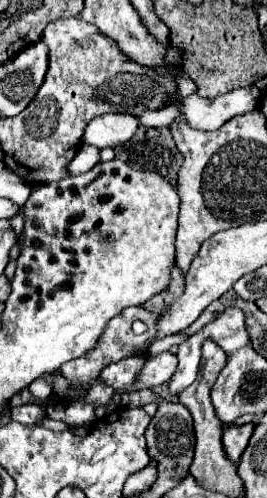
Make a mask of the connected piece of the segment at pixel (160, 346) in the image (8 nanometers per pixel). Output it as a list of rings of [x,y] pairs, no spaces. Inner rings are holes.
[[[171,336],[171,338],[165,338],[165,340],[157,340],[151,348],[149,348],[149,356],[155,356],[155,354],[159,354],[159,352],[165,352],[165,350],[169,350],[175,342],[181,342],[183,338],[181,336]]]

